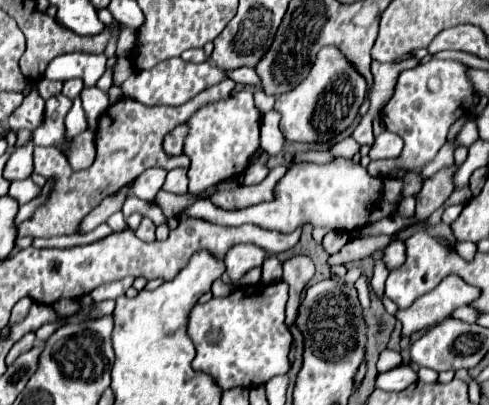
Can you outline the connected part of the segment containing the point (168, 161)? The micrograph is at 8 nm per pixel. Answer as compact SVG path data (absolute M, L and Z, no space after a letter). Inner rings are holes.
M222 81L214 87L208 87L206 91L200 91L194 99L186 101L184 105L172 107L172 105L158 105L158 107L146 107L134 99L120 99L116 105L112 105L106 115L102 115L98 133L96 133L96 161L86 171L74 172L64 154L56 147L34 147L34 171L50 177L56 177L56 185L52 189L52 195L44 207L40 207L30 219L22 221L18 225L18 237L58 237L58 235L72 235L78 233L78 227L82 219L98 207L98 203L106 197L118 191L120 187L132 183L142 171L152 167L162 167L167 171L178 167L188 168L190 159L182 155L168 155L162 147L164 137L178 127L184 119L190 119L194 111L200 107L206 107L208 103L226 99L232 95L236 83L234 81Z

